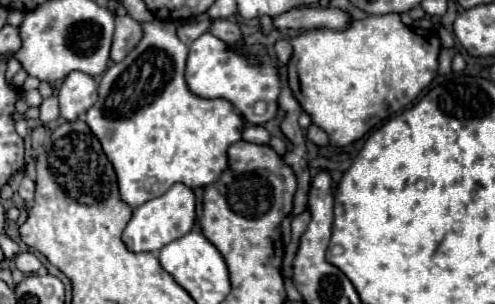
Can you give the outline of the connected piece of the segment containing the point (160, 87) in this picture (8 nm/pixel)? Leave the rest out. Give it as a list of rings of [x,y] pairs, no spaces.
[[[154,19],[152,23],[142,23],[142,29],[142,41],[126,55],[124,61],[114,63],[102,75],[98,103],[86,113],[86,123],[102,143],[102,149],[116,171],[120,195],[130,207],[138,207],[166,193],[174,183],[184,183],[192,189],[214,183],[228,167],[228,147],[242,139],[244,129],[244,121],[230,101],[204,99],[188,89],[184,81],[188,47],[178,39],[176,25],[172,21]]]

